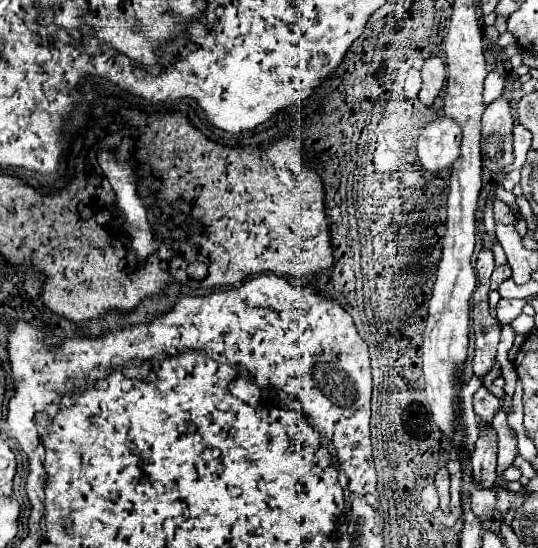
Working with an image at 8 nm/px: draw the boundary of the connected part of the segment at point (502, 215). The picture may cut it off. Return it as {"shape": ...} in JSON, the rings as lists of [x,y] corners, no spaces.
{"shape":[[[494,200],[494,220],[502,222],[502,224],[514,224],[516,218],[502,200]]]}

